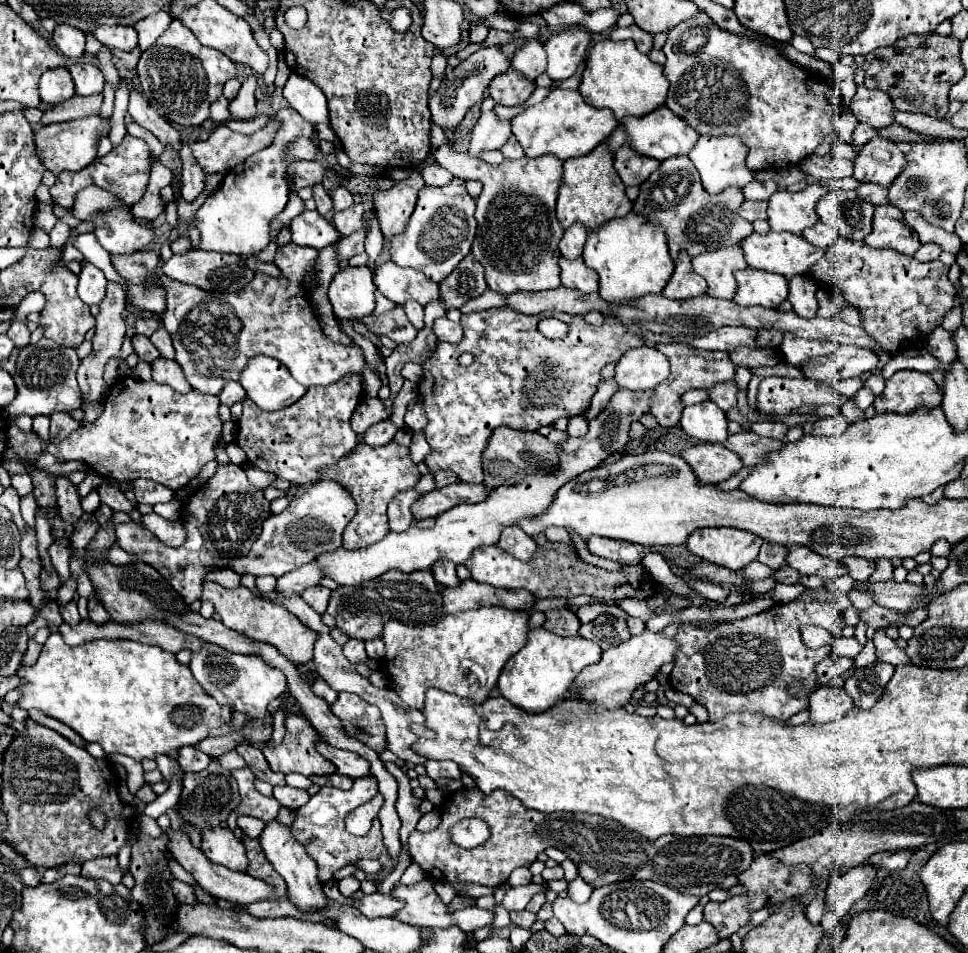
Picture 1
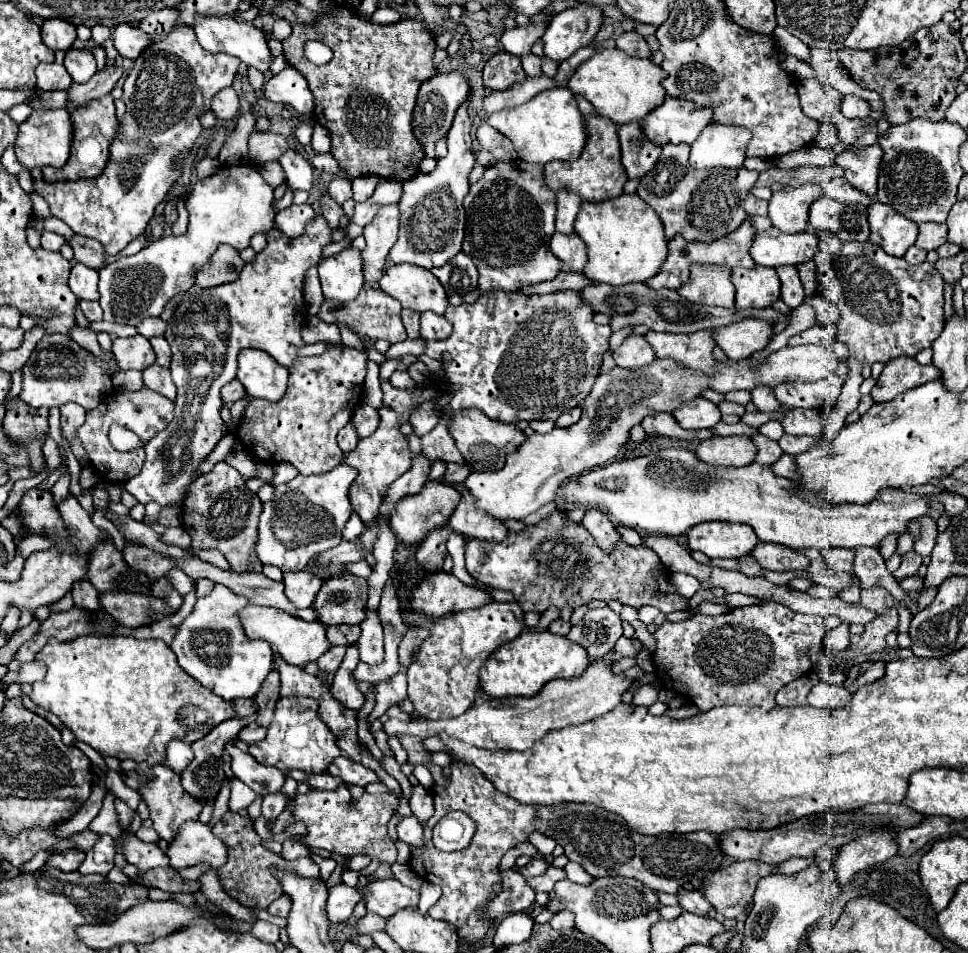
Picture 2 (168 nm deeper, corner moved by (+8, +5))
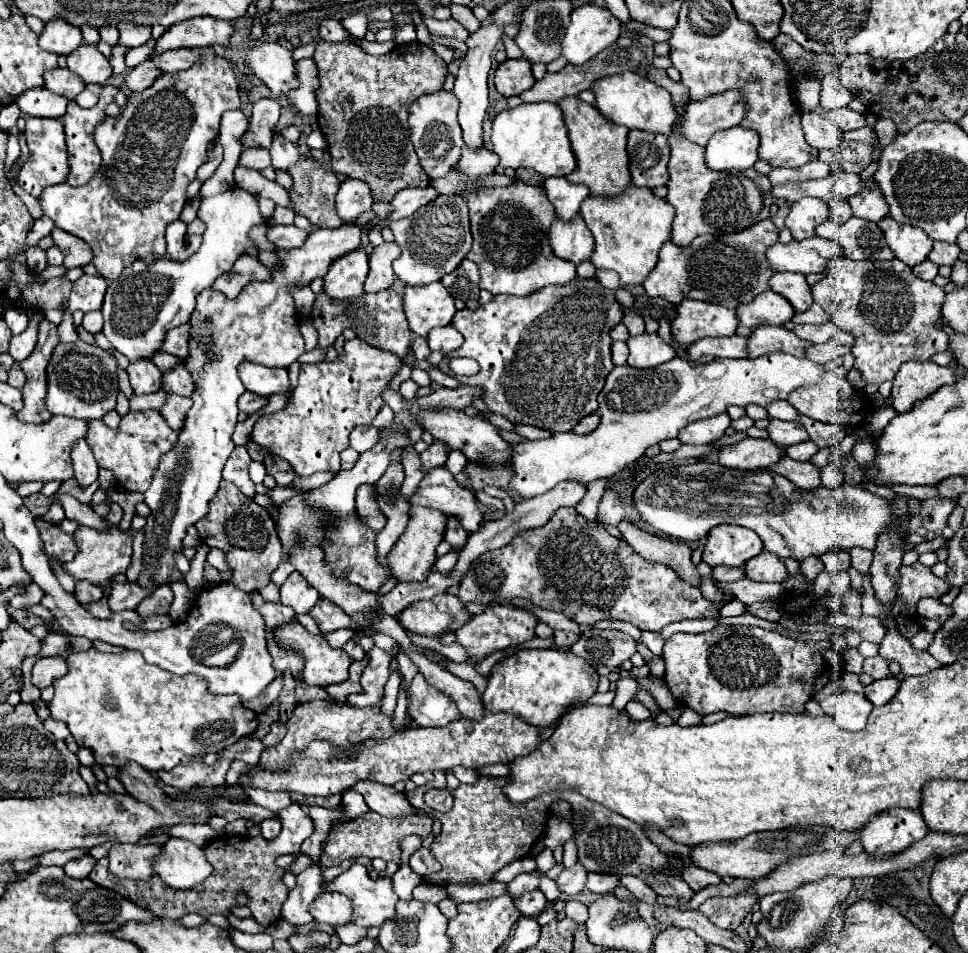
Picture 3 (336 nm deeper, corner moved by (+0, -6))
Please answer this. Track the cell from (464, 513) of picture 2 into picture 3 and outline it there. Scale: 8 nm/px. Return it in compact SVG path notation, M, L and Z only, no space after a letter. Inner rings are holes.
M445 465L433 467L433 471L425 473L409 503L459 517L467 533L475 533L483 527L481 511L477 509L477 499L469 489L461 487L455 481L455 477Z

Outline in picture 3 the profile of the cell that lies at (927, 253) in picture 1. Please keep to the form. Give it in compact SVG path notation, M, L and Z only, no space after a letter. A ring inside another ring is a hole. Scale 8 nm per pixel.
M925 259L925 263L919 263L917 267L913 267L913 275L917 275L919 279L925 279L925 281L933 281L937 277L937 265L931 263L929 259Z

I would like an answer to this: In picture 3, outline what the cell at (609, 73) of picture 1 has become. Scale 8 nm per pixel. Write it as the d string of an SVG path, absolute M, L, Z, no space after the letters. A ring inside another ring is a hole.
M621 73L595 81L591 89L595 91L597 97L595 107L613 123L625 125L627 129L641 129L649 133L663 133L663 135L671 133L671 127L677 119L671 95L667 89L657 87L653 81L643 79L637 73Z

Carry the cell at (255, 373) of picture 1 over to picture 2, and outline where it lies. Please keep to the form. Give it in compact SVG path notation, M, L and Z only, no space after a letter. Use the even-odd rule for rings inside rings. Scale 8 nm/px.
M241 350L237 380L245 386L251 398L279 402L287 390L289 370L277 364L267 352Z

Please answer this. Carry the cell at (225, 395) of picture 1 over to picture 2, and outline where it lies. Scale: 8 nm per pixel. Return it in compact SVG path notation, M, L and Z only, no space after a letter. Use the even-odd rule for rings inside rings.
M231 380L229 384L225 384L225 386L221 388L221 398L223 398L225 404L237 402L237 400L241 400L241 398L245 398L245 396L247 396L247 394L245 394L245 388L243 388L243 384L241 384L239 380Z

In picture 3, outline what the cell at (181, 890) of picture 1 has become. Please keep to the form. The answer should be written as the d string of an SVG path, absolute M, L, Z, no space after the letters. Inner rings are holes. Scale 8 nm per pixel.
M113 845L107 853L109 871L125 879L149 879L157 855L157 845Z

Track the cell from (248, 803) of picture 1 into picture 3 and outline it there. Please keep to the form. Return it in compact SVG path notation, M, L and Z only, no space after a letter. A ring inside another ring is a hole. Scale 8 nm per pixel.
M291 803L287 809L281 810L278 816L282 822L281 835L273 841L265 841L263 837L250 837L249 835L221 835L213 839L211 843L207 843L203 851L213 865L213 873L209 875L209 879L205 879L201 885L193 889L173 889L165 885L157 875L153 875L147 881L119 879L107 869L107 859L97 861L89 879L105 889L113 889L119 895L125 895L125 899L133 899L133 903L153 911L153 915L157 917L175 920L183 917L185 913L196 913L204 919L213 914L229 915L229 909L235 903L237 891L245 891L249 895L249 909L255 921L263 927L269 927L279 921L281 905L289 893L281 881L283 869L275 867L275 859L279 855L300 852L303 839L307 839L313 833L311 817L303 813L301 805L297 803Z

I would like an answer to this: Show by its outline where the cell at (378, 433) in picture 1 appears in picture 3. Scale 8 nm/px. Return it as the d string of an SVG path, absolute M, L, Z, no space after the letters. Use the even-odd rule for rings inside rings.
M363 425L363 427L355 427L351 431L351 447L359 453L369 451L375 447L375 443L379 441L379 429L375 429L373 425Z

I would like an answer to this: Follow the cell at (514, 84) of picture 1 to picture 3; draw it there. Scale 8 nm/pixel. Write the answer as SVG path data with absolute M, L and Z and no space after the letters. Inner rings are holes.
M507 59L499 63L495 71L495 87L501 95L521 95L529 87L533 87L535 77L531 73L531 63L527 59Z

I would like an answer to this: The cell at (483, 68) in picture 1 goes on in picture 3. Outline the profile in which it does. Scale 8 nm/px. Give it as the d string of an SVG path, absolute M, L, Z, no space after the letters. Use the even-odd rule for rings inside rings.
M437 91L433 95L421 95L421 99L413 101L413 105L409 107L411 141L415 145L423 171L431 179L445 177L457 165L461 157L463 139L461 139L461 127L457 123L457 109L459 109L457 97L447 91Z

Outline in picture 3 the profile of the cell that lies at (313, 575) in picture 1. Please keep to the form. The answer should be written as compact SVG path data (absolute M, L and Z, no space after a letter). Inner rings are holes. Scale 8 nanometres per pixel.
M435 441L425 453L421 453L421 463L423 463L423 471L429 471L431 467L439 467L447 461L449 455L449 447L447 443Z

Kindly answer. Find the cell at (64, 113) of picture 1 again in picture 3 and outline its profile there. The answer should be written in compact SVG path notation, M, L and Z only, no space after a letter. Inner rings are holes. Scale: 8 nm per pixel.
M147 59L141 65L137 65L135 69L131 69L131 73L125 77L125 89L143 91L145 87L151 87L155 83L155 79L159 79L161 75L163 75L163 71L151 59Z

